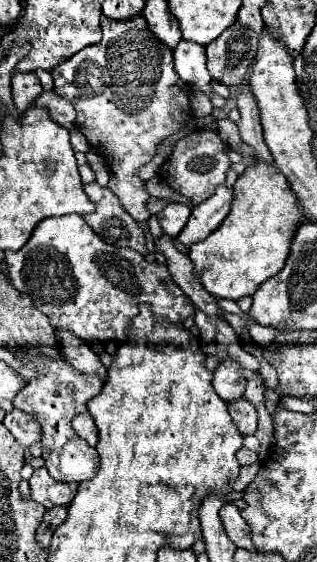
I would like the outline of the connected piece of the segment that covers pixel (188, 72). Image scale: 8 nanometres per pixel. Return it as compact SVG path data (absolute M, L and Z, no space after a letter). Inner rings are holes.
M181 41L173 51L173 59L175 59L177 73L185 83L189 83L193 89L203 91L211 99L214 108L225 105L226 100L212 90L212 79L207 75L207 67L205 67L205 47L199 47L197 43Z

